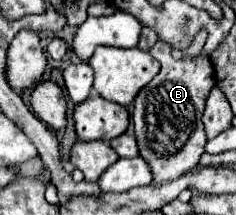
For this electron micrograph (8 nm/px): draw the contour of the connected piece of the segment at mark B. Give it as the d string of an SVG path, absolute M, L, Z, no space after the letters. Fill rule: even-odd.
M156 41L148 53L162 63L160 73L134 99L134 127L140 155L148 161L154 173L154 185L172 181L178 175L192 171L204 153L206 135L202 125L204 103L214 87L214 67L206 55L192 59L174 59L172 45Z

